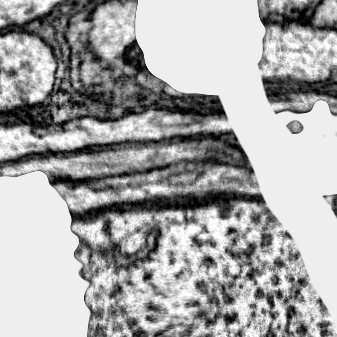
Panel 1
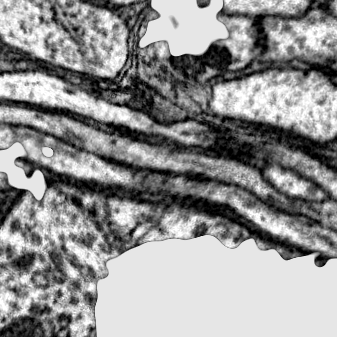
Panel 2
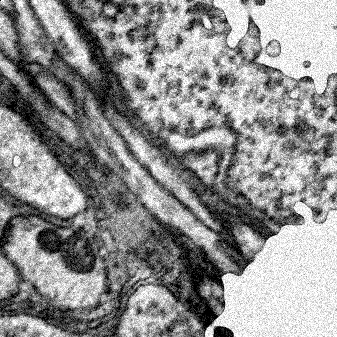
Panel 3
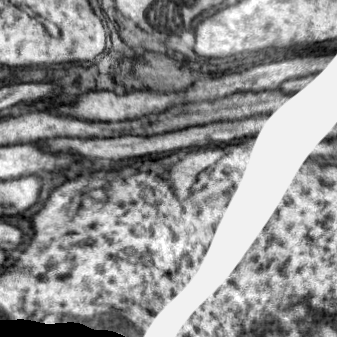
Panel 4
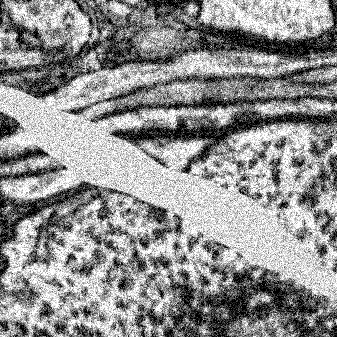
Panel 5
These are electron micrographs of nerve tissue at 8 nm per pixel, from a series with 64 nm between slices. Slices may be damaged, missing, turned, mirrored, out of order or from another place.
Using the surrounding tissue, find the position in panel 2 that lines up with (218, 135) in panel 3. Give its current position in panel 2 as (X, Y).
(131, 238)

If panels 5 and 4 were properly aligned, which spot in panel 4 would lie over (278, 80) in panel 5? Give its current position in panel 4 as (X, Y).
(277, 88)

